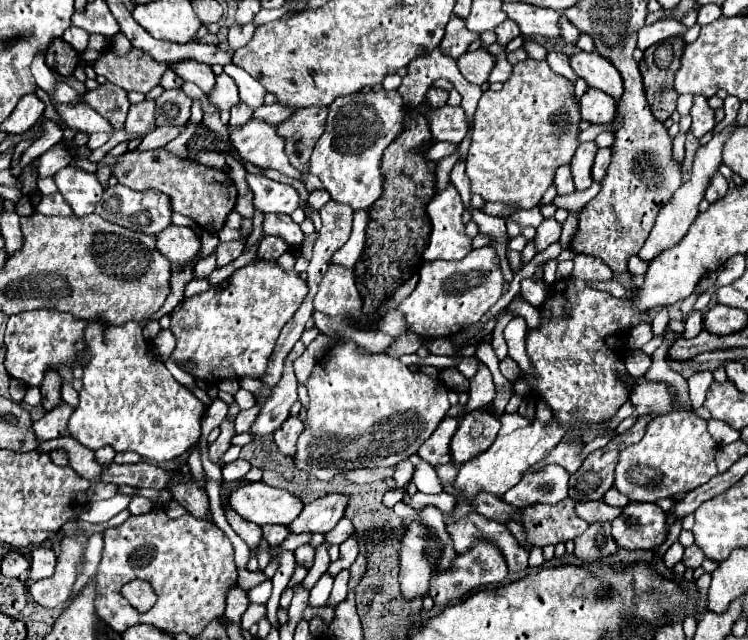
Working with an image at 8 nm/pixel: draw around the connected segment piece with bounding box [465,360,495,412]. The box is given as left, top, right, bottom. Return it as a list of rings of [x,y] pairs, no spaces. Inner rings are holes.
[[[479,360],[479,369],[475,374],[475,378],[471,380],[471,388],[469,388],[469,402],[465,412],[471,412],[475,408],[483,408],[489,402],[493,402],[495,398],[495,384],[491,378],[491,372],[485,364]]]

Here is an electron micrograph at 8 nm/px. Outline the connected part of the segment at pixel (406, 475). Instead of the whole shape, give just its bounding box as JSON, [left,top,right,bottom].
[393,459,414,487]

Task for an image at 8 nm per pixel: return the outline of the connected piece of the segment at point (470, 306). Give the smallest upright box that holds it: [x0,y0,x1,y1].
[397,246,503,340]

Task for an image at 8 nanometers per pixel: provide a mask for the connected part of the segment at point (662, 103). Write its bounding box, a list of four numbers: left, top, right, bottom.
[639,44,683,122]

